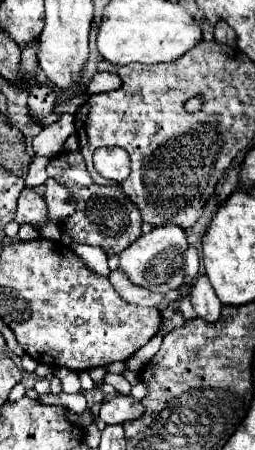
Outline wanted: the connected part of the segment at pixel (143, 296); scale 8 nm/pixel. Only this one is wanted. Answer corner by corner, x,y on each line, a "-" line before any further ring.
113,270
109,274
109,280
111,280
111,286
115,288
115,292
129,304
139,304
139,306
159,306
161,300
163,300
163,294
153,294
153,292
147,292
143,288
135,288
135,284
131,284
127,280
127,276
123,276
123,272
119,270

